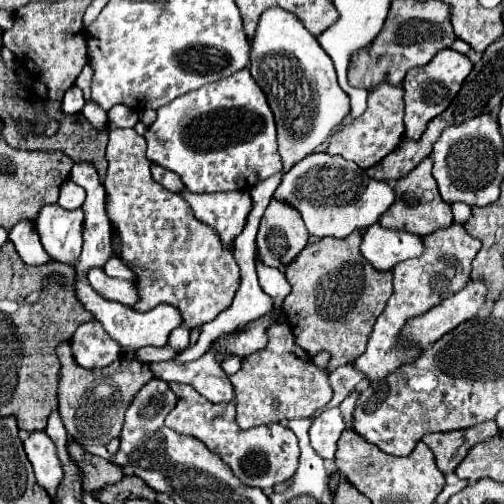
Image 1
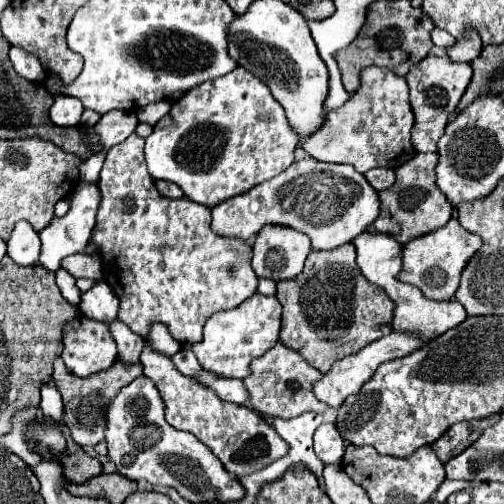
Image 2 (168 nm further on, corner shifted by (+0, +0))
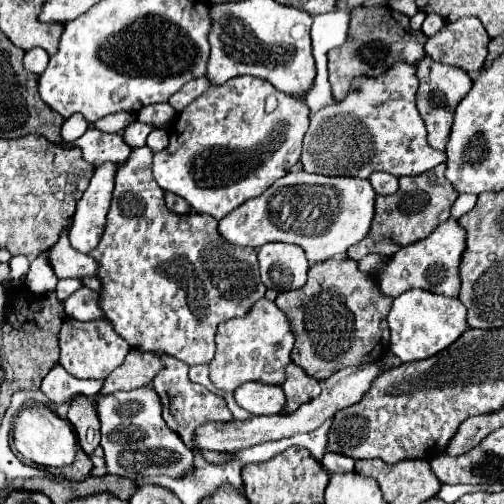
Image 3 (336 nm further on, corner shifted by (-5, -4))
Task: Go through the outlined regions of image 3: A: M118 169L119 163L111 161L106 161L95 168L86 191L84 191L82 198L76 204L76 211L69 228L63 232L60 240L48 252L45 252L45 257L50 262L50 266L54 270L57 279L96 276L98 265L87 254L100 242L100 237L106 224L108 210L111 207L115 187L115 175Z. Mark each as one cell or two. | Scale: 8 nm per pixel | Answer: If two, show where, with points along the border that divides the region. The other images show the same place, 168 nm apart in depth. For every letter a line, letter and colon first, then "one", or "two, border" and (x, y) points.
A: two, border (67, 231), (69, 244), (74, 249), (86, 254)

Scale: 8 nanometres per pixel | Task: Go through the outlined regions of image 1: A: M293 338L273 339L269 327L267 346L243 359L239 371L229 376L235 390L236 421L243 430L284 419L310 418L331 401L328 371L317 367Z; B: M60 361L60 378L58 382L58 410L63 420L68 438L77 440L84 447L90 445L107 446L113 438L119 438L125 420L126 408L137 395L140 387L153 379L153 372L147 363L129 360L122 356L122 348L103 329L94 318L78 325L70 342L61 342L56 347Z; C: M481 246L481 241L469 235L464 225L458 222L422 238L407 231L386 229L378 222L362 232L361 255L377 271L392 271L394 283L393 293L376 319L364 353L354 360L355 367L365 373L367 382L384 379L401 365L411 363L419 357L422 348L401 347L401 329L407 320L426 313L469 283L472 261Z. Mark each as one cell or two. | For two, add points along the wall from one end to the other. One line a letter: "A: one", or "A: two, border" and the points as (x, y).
A: one
B: two, border (70, 342), (72, 358), (79, 366), (85, 368), (98, 368), (121, 356)
C: two, border (422, 238), (423, 248), (420, 253), (417, 256), (399, 262), (392, 270)

